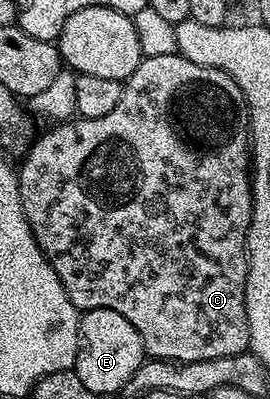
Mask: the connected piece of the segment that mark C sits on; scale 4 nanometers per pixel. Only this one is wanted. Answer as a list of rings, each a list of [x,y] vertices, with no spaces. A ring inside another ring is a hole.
[[[169,54],[168,56],[143,57],[142,63],[132,72],[132,76],[127,78],[120,96],[120,104],[108,112],[108,116],[96,116],[95,118],[78,118],[69,122],[59,122],[49,127],[51,130],[42,135],[30,148],[26,154],[26,159],[22,162],[22,167],[17,167],[18,191],[20,192],[20,204],[24,208],[24,216],[34,233],[36,244],[44,252],[44,256],[52,264],[56,276],[64,284],[64,292],[68,292],[68,300],[80,311],[90,309],[111,309],[118,312],[129,321],[140,334],[143,340],[143,348],[150,358],[163,358],[165,362],[195,362],[196,360],[216,360],[220,356],[236,356],[247,353],[250,345],[250,329],[248,328],[248,287],[246,277],[248,276],[248,260],[246,259],[246,237],[248,228],[252,220],[252,208],[254,207],[254,187],[252,185],[252,143],[250,141],[250,107],[244,96],[244,92],[222,70],[217,70],[214,66],[204,64],[192,64],[182,54]]]

